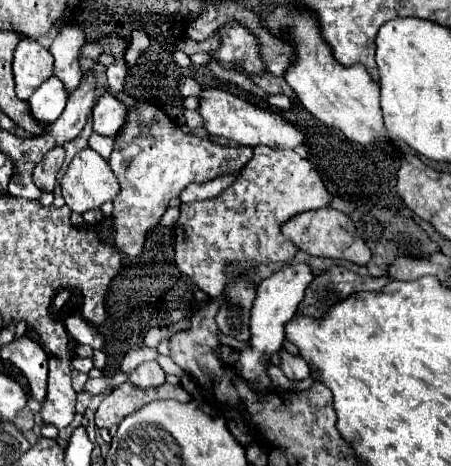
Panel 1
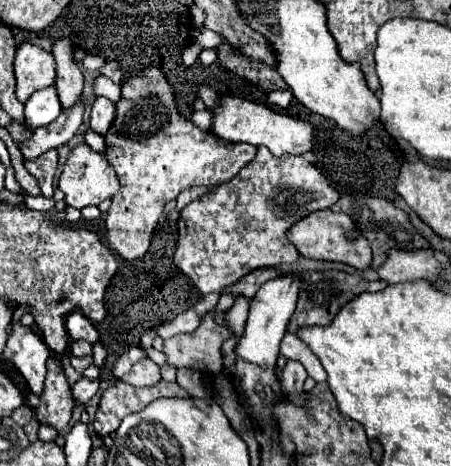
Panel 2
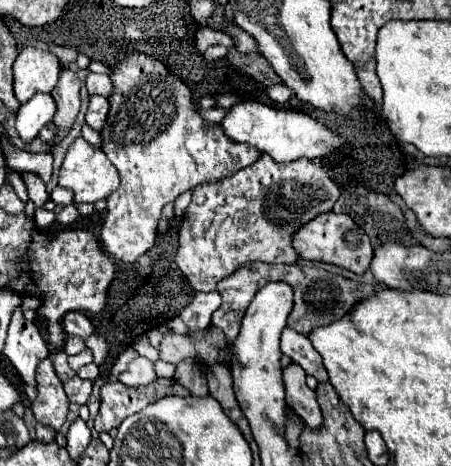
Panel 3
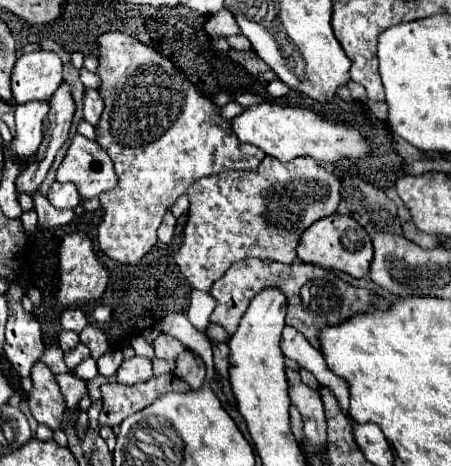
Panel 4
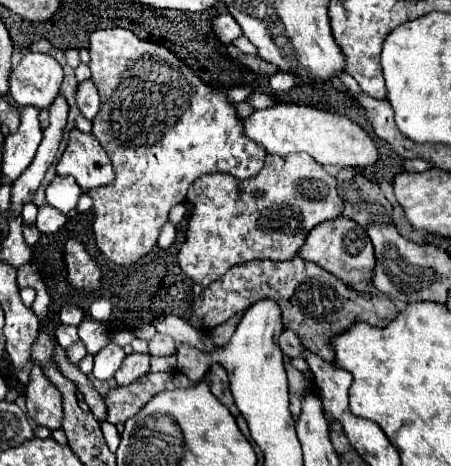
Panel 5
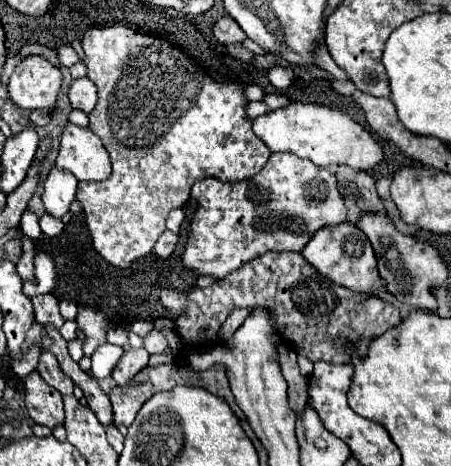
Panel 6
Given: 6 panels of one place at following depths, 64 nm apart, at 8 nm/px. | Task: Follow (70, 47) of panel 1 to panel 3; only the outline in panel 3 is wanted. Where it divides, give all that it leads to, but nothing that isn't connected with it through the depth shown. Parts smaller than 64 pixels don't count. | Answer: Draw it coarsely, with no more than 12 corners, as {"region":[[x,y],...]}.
{"region":[[62,68],[52,96],[54,124],[72,128],[80,108],[80,78]]}

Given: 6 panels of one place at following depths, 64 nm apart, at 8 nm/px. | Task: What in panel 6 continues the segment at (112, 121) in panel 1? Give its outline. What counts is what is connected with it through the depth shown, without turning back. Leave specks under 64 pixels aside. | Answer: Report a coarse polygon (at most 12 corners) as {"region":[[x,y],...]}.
{"region":[[88,78],[70,86],[70,102],[90,114],[98,102],[96,86]]}

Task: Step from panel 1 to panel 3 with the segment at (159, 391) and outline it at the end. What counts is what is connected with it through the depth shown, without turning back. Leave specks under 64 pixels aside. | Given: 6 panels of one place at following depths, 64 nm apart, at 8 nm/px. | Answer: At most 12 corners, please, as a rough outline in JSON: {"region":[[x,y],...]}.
{"region":[[174,380],[148,386],[106,382],[94,422],[112,432],[126,416],[164,396],[188,396]]}

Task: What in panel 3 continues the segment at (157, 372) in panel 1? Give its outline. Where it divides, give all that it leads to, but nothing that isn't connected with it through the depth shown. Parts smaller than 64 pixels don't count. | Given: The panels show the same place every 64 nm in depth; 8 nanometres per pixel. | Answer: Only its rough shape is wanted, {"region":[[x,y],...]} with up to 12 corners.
{"region":[[148,358],[132,360],[118,380],[128,386],[152,384],[158,376]]}

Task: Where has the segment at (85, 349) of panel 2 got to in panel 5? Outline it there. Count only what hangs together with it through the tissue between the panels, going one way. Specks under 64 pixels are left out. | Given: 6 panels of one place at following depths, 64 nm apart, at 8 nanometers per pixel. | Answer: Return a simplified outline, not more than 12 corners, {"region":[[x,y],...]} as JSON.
{"region":[[60,326],[56,340],[64,350],[78,342],[74,326]]}

